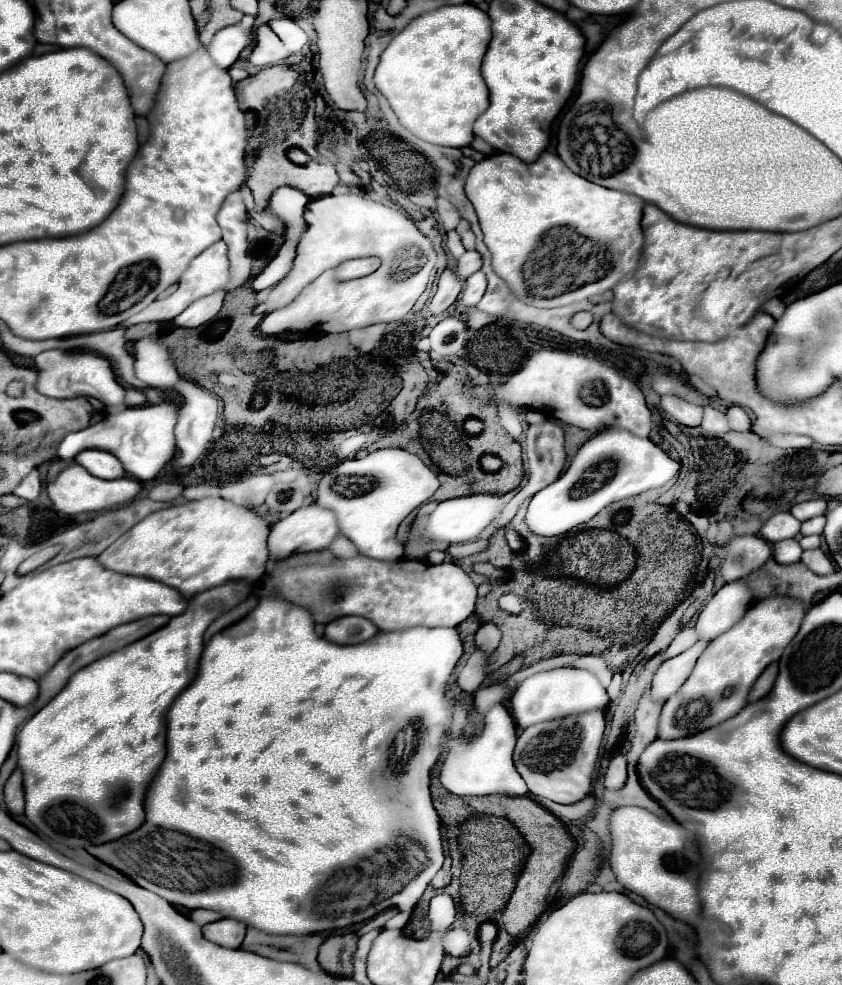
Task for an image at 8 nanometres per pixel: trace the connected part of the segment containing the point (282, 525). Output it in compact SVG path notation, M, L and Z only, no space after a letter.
M315 502L309 506L303 506L299 510L295 510L293 514L289 514L287 518L279 520L277 524L273 524L271 534L269 534L269 554L273 560L277 558L287 558L295 552L315 552L315 550L323 550L331 544L331 540L339 534L337 530L337 516L333 510L321 508Z

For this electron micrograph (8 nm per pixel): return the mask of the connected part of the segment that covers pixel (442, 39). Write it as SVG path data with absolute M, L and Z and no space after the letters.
M473 4L441 6L417 16L403 32L399 32L381 54L375 70L375 86L387 98L399 122L417 138L439 144L465 148L475 140L473 124L489 108L489 90L481 76L481 60L491 40L491 18Z

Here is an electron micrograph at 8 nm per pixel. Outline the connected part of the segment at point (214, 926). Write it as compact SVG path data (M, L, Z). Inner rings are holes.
M233 918L217 920L217 922L203 926L205 938L225 948L239 948L245 938L245 932L247 932L247 924L233 920Z

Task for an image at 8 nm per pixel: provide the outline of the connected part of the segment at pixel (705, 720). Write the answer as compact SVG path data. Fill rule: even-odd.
M775 596L775 598L767 598L761 602L755 602L749 608L749 614L745 614L745 618L741 618L741 622L737 622L737 626L733 626L731 630L727 630L725 634L717 636L701 654L701 658L697 660L695 670L691 672L691 676L687 678L687 682L681 686L681 690L677 692L677 696L671 696L659 716L659 732L657 738L661 740L677 740L677 738L687 738L693 734L699 734L707 728L713 728L729 718L733 718L745 704L747 704L747 696L749 690L753 686L753 682L757 680L757 676L775 660L781 658L785 646L793 640L793 636L799 630L801 618L805 616L805 608L799 600L793 598L785 598L785 596Z

